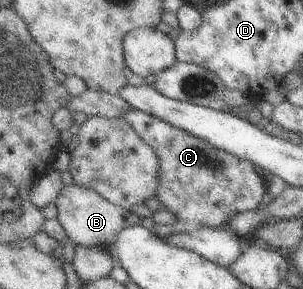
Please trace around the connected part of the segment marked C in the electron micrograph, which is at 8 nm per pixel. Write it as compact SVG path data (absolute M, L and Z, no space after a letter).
M132 108L123 118L154 150L156 157L160 161L157 169L158 187L154 197L161 202L166 210L175 215L175 223L167 225L155 224L152 230L158 237L168 239L171 235L190 233L201 227L213 227L216 229L226 227L229 218L235 213L256 209L261 205L263 196L279 186L271 176L259 171L251 161L229 154L223 149L213 146L208 140L196 137L190 132L159 120L156 116Z

